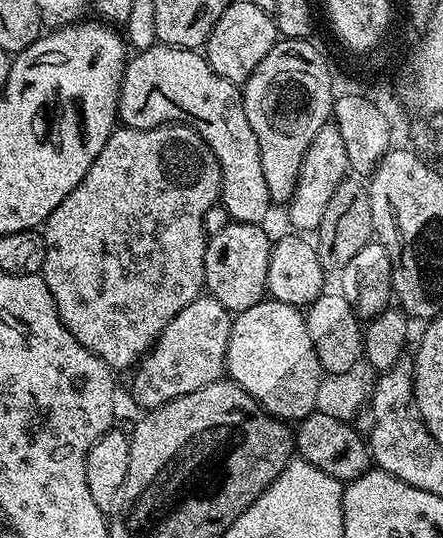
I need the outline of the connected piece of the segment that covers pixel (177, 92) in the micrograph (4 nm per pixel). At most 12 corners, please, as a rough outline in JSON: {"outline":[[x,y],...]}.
{"outline":[[199,50],[127,60],[118,121],[177,123],[220,163],[230,221],[272,202],[242,89]]}

